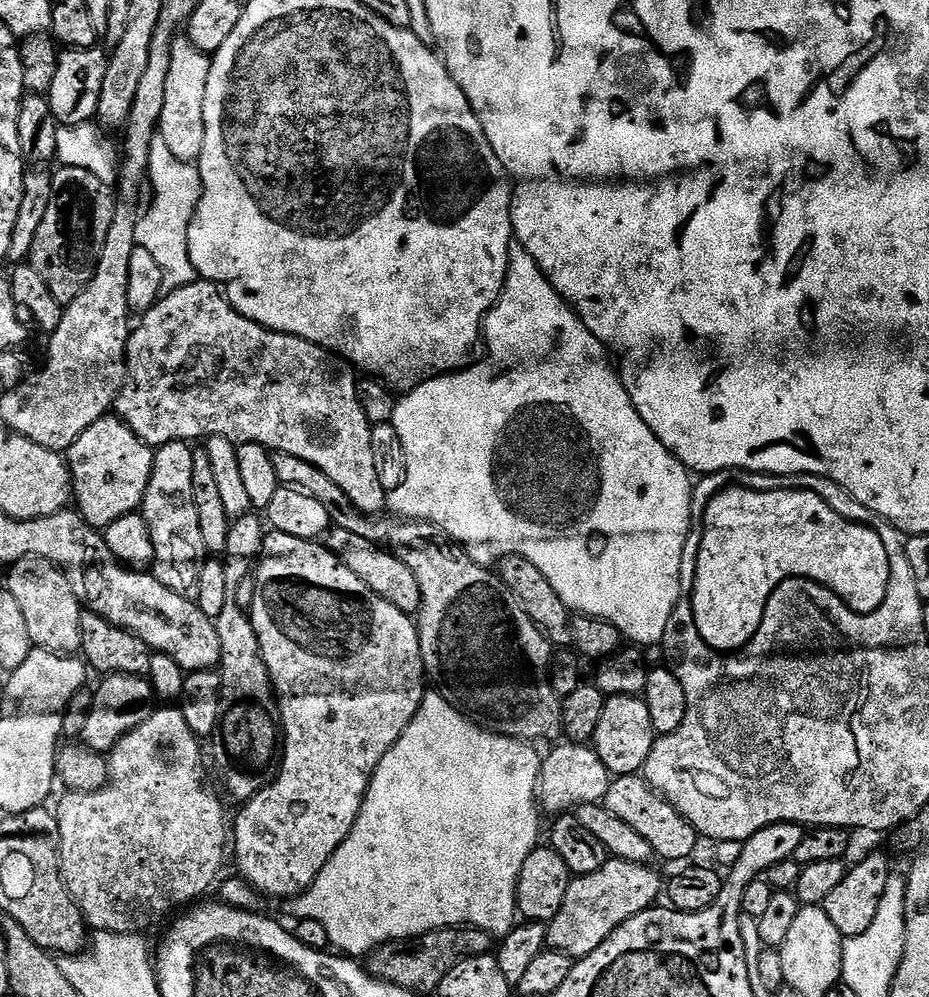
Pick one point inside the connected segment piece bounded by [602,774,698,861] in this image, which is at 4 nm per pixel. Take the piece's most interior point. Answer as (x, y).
(671, 836)

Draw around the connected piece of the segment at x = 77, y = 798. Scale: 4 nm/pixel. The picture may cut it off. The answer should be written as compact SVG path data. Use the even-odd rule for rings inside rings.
M160 706L155 710L149 712L148 717L140 723L134 730L130 730L122 739L117 742L112 751L107 753L106 761L108 764L108 782L103 784L98 790L93 792L74 792L71 790L65 791L64 797L60 800L60 805L54 808L54 815L58 822L58 834L60 835L60 877L64 880L66 890L71 894L72 901L77 904L80 908L80 912L84 915L84 923L88 925L89 929L95 930L96 932L131 932L133 934L139 933L140 928L148 928L155 920L163 918L167 912L175 913L177 910L183 909L185 906L191 905L193 902L199 901L201 898L213 891L214 885L221 879L222 873L220 873L220 867L224 864L224 847L229 847L230 844L230 824L229 821L224 821L224 804L216 797L214 789L208 785L208 780L204 777L204 760L206 764L206 756L200 753L201 741L193 734L190 730L190 726L186 726L186 718L182 718L179 707L176 706Z

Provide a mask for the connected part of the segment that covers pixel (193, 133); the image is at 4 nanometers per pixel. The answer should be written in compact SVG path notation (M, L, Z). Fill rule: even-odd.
M177 38L170 50L170 74L166 78L166 98L162 105L159 139L170 146L170 154L182 164L195 165L206 146L206 82L212 65L209 53L198 50L187 38Z

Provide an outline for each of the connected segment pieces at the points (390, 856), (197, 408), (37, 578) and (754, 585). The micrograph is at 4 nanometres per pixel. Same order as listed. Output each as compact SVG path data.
M435 690L425 691L422 698L422 706L418 706L418 714L406 726L402 738L394 742L394 746L382 758L382 762L372 775L372 781L368 787L368 793L364 796L362 810L350 830L350 834L334 850L330 862L322 866L318 878L305 892L291 897L287 901L288 912L293 916L293 921L299 922L313 919L322 924L326 934L329 935L329 945L337 953L349 958L360 958L371 953L372 949L382 944L389 944L392 940L410 940L414 936L421 936L427 932L433 932L439 928L481 928L489 932L494 938L503 938L516 927L518 913L516 910L516 883L518 874L522 870L522 862L530 858L530 854L541 843L540 840L540 816L536 787L540 777L541 753L536 753L531 743L523 740L515 740L509 736L499 736L493 732L487 732L480 728L472 720L467 720L446 698L442 698Z
M197 279L192 284L182 286L178 290L161 295L156 305L149 312L143 313L140 329L133 331L128 338L128 350L126 353L126 367L124 372L124 385L119 385L114 396L114 412L124 420L153 449L160 448L163 444L169 444L175 440L193 442L203 441L209 436L221 436L231 444L261 444L263 448L272 452L285 452L294 454L294 458L302 458L302 462L310 462L310 466L318 466L326 478L338 482L342 490L346 490L346 498L358 506L358 510L369 514L380 514L386 508L386 489L378 478L378 470L374 466L374 450L372 449L372 425L369 424L366 414L362 414L362 406L358 406L356 397L356 385L350 379L343 380L336 373L336 368L331 364L329 353L319 344L312 344L301 336L291 336L285 332L275 332L273 328L262 326L250 318L246 318L240 311L228 301L227 295L210 280Z
M35 556L17 560L7 572L6 591L14 594L14 598L18 601L18 607L26 618L26 630L30 630L33 645L36 648L44 648L47 652L79 653L82 642L80 625L82 605L74 594L67 575L49 560L38 560Z
M792 484L792 488L782 487L782 490L774 490L774 486L770 486L770 490L762 490L745 486L740 488L731 485L717 491L706 503L704 508L704 526L703 536L697 543L696 564L695 564L695 584L694 594L692 595L692 609L694 610L695 628L700 637L712 648L713 651L721 654L730 654L739 651L748 644L750 637L766 620L768 614L768 604L770 604L770 590L772 588L780 588L780 582L788 576L788 574L802 574L812 578L818 584L830 584L832 588L836 588L842 596L846 596L854 608L858 610L870 610L874 608L884 594L888 594L888 578L890 578L890 566L892 566L892 558L882 534L882 528L888 523L881 516L872 512L872 520L864 520L862 516L851 516L841 514L838 508L834 508L834 504L828 504L828 500L824 498L824 494L818 490L818 486L808 486L808 484Z

